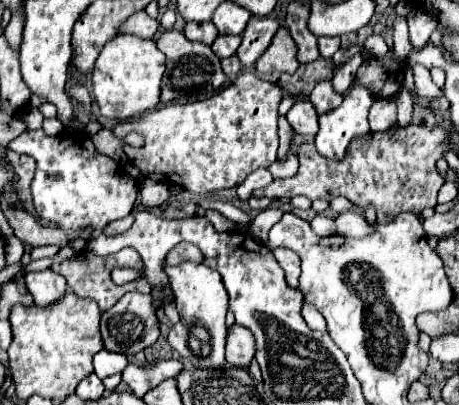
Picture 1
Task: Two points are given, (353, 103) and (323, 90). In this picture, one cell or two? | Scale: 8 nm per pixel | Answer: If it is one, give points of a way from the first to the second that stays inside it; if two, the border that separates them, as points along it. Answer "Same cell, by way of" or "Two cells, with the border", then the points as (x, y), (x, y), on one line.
Two cells, with the border (320, 116), (337, 109), (343, 102), (344, 96)

